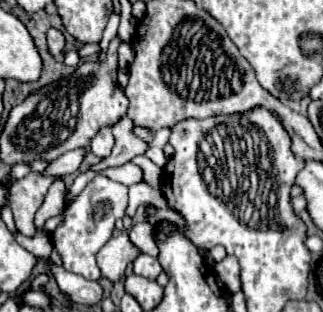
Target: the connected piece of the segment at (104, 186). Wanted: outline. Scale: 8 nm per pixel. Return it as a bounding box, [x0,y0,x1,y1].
[52,174,128,280]

